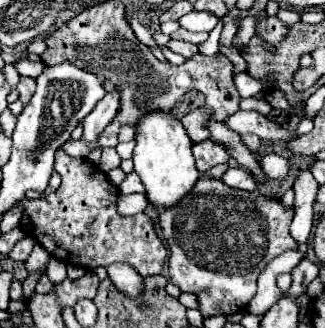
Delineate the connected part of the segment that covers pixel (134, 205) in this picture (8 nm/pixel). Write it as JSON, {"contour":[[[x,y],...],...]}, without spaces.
{"contour":[[[129,194],[129,196],[119,196],[119,202],[117,202],[117,210],[119,214],[123,216],[133,216],[137,212],[143,212],[147,208],[147,198],[145,194]]]}

